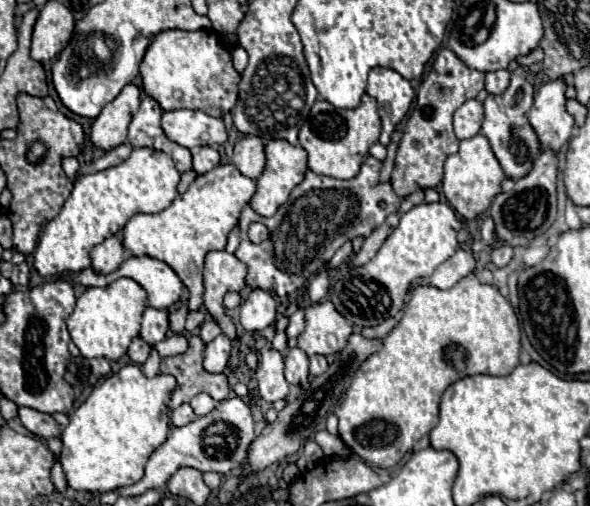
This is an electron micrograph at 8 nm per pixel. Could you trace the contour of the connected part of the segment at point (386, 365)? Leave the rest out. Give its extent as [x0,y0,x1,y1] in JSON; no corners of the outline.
[334,273,520,467]

